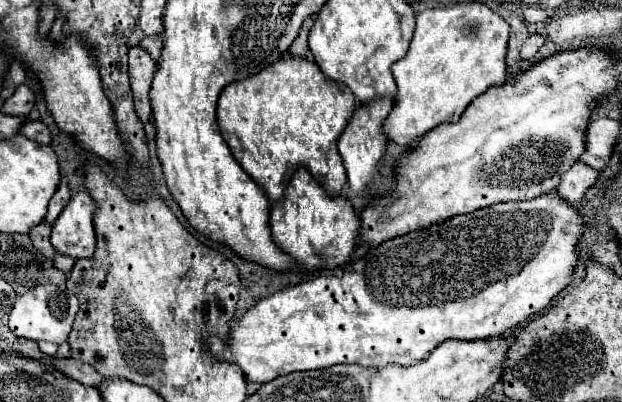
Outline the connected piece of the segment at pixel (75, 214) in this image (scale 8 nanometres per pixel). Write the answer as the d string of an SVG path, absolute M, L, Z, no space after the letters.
M78 193L60 213L52 227L52 245L58 253L70 255L72 259L94 257L96 235L94 235L94 201L88 193Z

